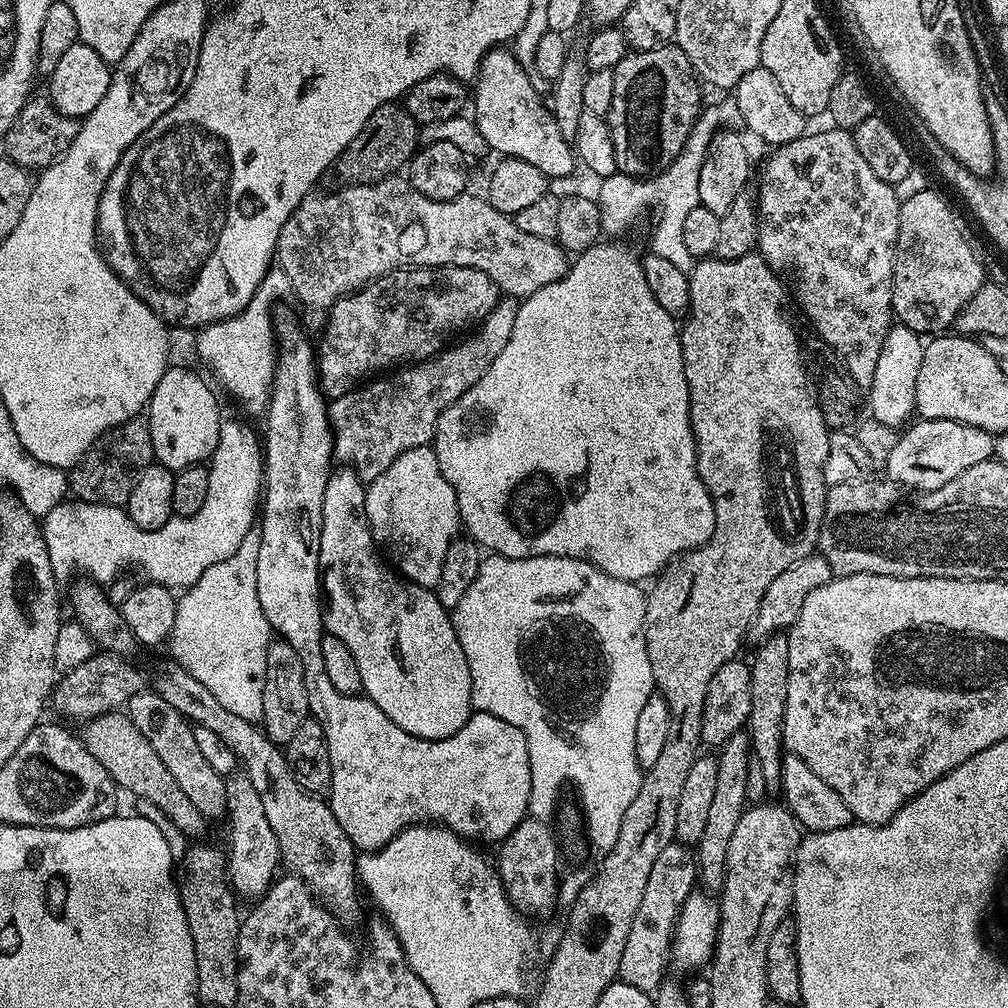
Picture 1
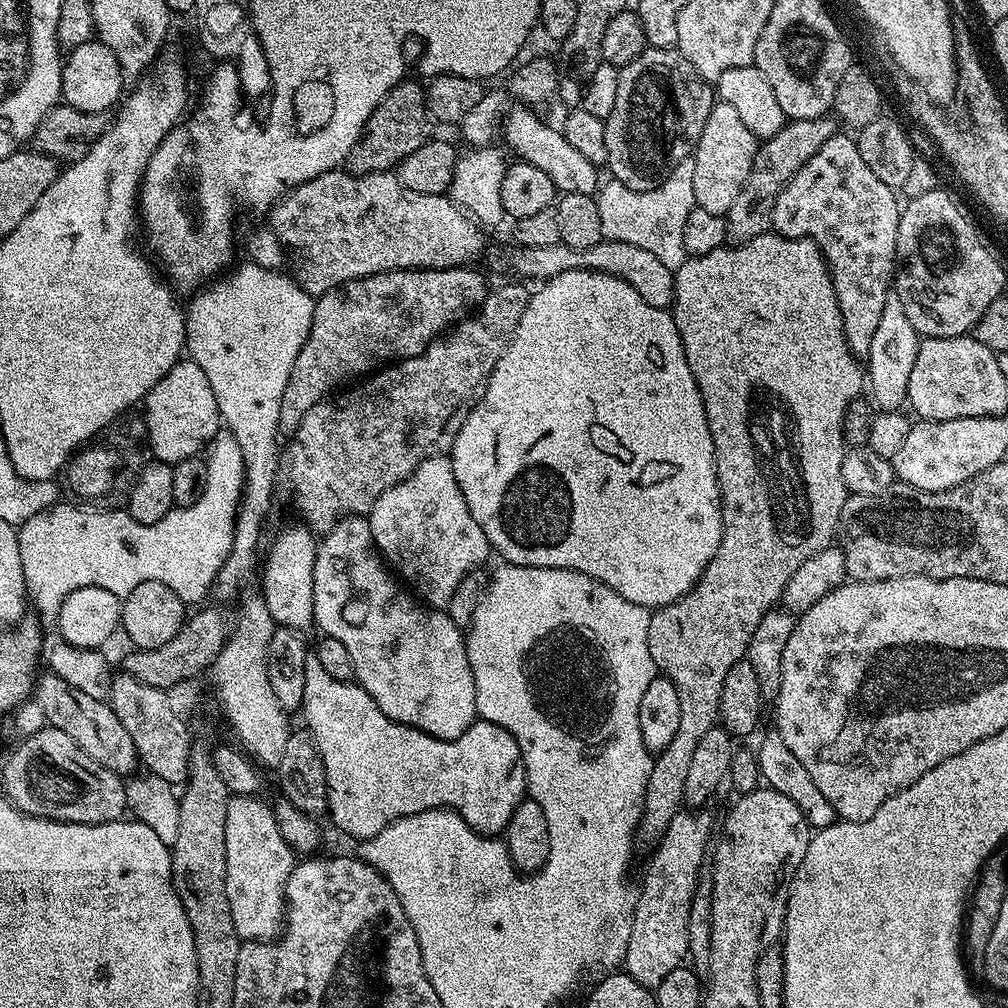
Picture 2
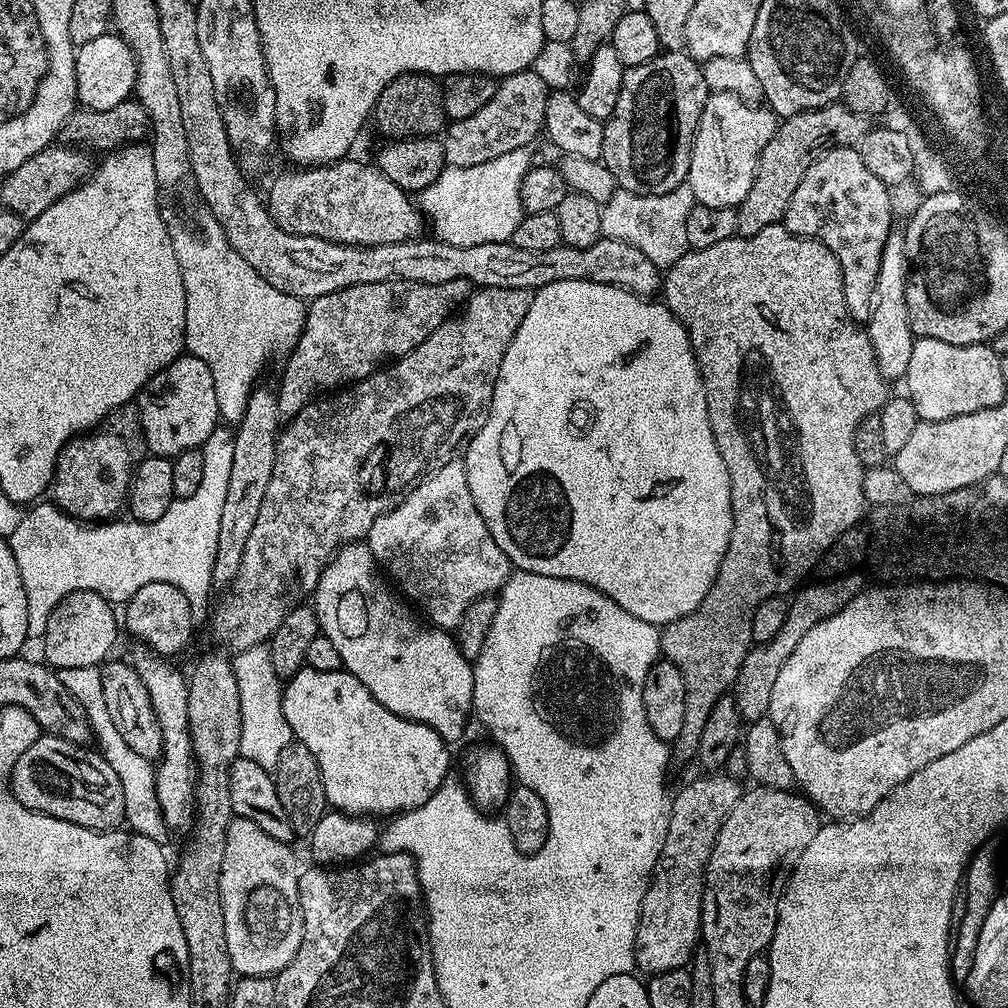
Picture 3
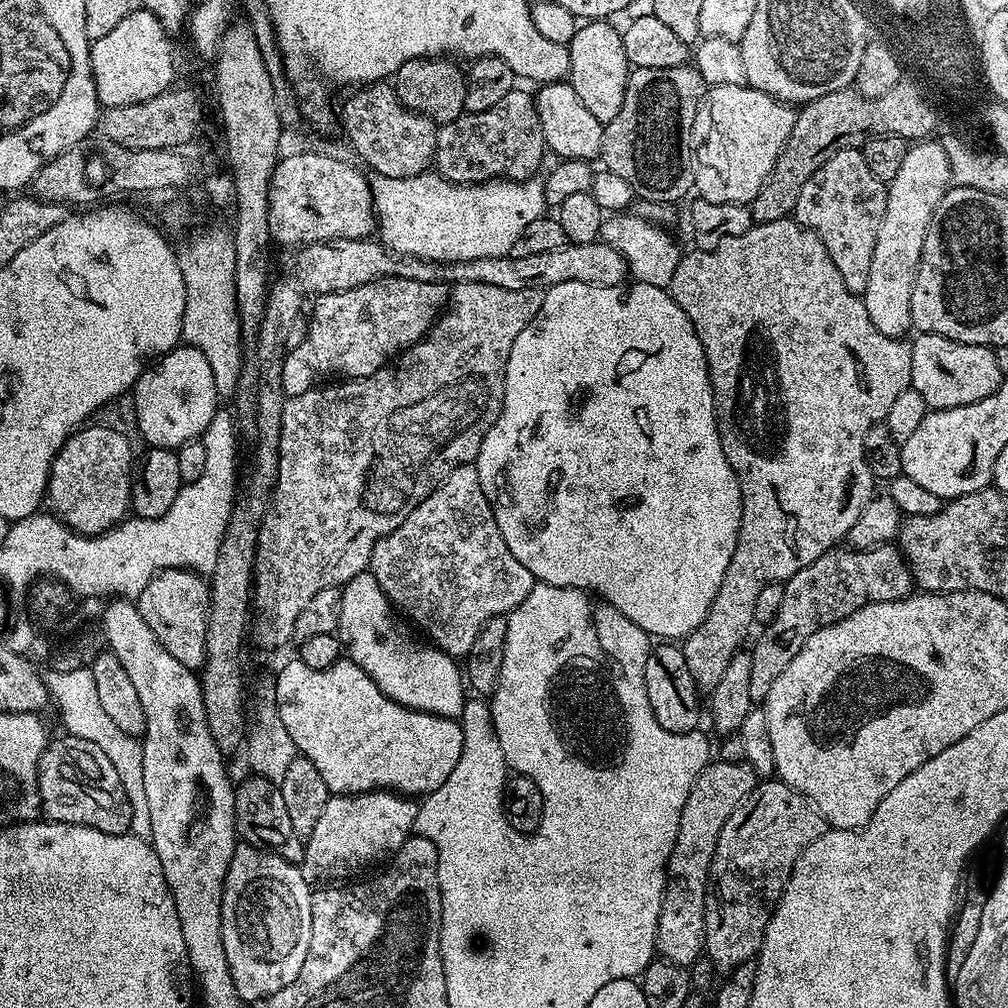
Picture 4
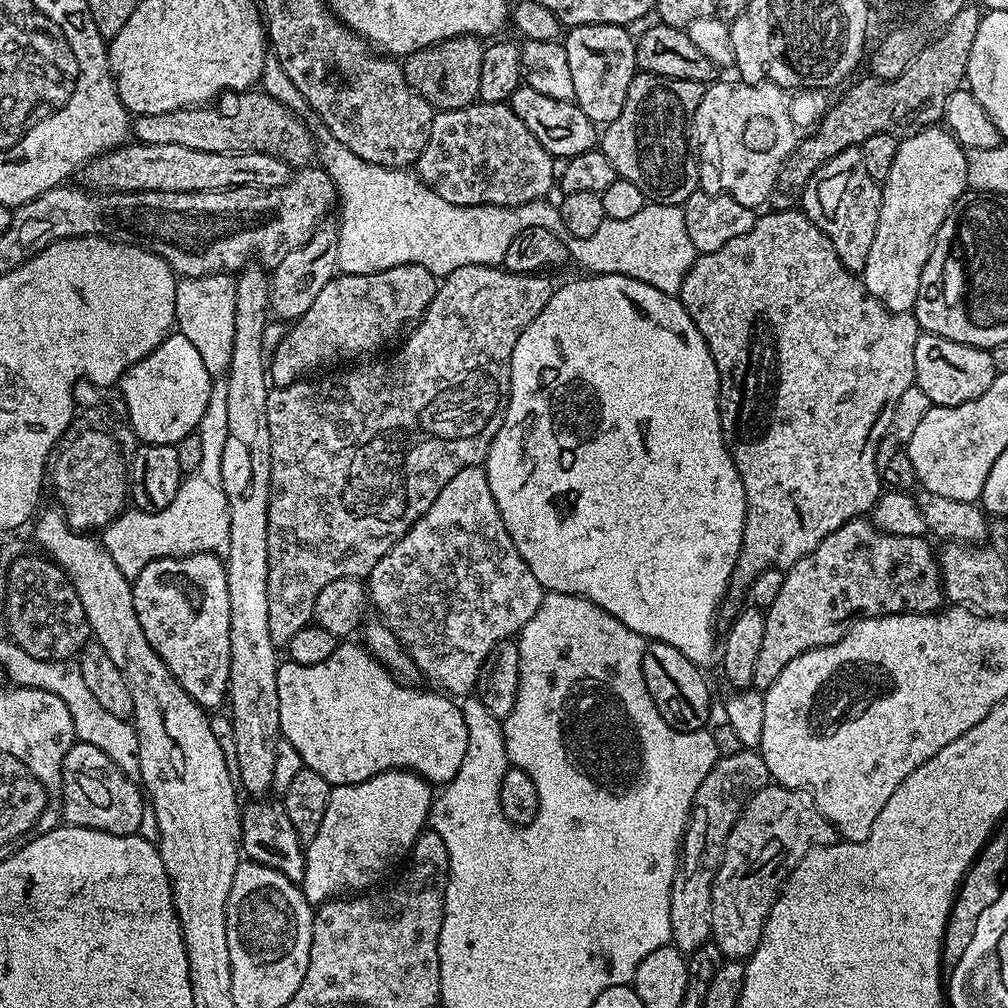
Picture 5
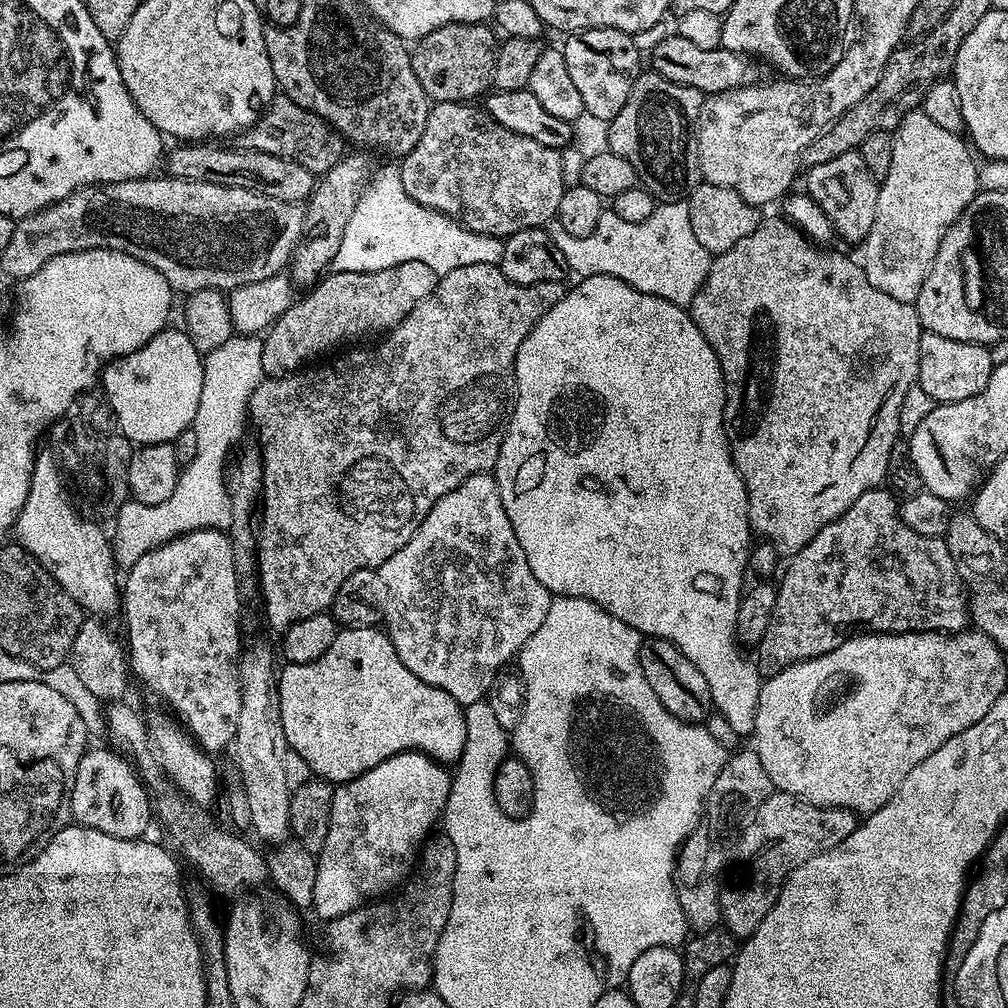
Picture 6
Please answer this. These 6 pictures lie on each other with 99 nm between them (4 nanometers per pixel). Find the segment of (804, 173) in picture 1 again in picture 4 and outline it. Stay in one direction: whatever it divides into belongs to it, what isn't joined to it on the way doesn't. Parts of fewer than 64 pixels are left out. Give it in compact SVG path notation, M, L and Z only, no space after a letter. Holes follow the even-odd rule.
M860 148L838 150L838 154L831 156L809 178L806 186L802 186L802 194L798 194L798 206L794 218L801 226L818 234L830 258L834 258L834 266L838 266L838 274L842 274L846 290L862 294L866 290L866 282L870 282L870 261L874 258L874 242L878 242L878 226L882 226L882 214L886 210L887 197L885 181L874 178L870 166L866 166L866 158Z

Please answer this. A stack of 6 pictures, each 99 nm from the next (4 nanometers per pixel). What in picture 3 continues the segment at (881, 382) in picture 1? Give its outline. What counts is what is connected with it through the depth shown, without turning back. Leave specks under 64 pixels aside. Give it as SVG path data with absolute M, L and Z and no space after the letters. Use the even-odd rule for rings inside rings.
M903 235L889 236L882 252L882 266L878 268L876 301L872 303L872 319L866 324L868 337L874 346L878 370L889 382L903 378L910 366L910 350L914 333L912 325L908 322L908 307L906 306L906 281L908 281L909 267Z

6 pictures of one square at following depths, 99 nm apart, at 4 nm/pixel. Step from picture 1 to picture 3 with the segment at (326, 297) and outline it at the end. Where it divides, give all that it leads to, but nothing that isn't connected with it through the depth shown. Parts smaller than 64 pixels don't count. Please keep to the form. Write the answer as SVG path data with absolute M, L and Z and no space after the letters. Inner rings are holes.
M345 158L323 166L289 167L289 172L282 173L273 182L268 196L266 192L266 203L272 215L276 217L276 224L290 234L313 236L363 248L417 239L421 235L422 213L413 197L394 186L394 182L390 182L390 178L386 178L386 174L382 174L380 169L371 163L363 164L360 160L352 159Z

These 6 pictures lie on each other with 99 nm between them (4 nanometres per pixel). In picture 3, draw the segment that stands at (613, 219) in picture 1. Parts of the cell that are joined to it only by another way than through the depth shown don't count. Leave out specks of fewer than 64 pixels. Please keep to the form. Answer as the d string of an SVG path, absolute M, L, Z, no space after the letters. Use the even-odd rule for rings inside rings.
M682 183L661 196L639 196L633 192L621 191L619 200L620 228L609 227L606 232L607 239L638 246L638 250L642 250L642 254L646 254L646 258L650 258L650 262L654 262L661 270L666 270L671 264L678 262L682 254L689 252L686 242L686 217L697 202L688 183Z

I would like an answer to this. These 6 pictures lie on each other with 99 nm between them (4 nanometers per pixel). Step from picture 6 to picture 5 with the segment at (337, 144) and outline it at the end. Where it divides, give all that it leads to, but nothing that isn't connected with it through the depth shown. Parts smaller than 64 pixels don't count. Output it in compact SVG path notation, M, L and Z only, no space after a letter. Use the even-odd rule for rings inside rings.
M263 90L249 91L237 100L240 101L233 116L215 112L212 106L179 108L166 114L135 117L131 121L130 132L136 135L133 137L139 143L154 146L190 146L190 150L206 150L210 154L265 152L286 162L292 170L307 168L316 160L316 139L301 113L291 112Z

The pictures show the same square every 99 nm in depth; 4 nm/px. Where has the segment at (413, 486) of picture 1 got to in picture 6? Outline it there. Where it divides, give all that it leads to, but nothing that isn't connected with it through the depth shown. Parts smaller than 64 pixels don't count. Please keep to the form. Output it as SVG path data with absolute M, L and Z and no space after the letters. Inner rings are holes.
M487 472L466 478L450 494L434 502L410 542L380 564L378 582L382 582L384 599L382 624L394 650L398 650L398 658L406 662L406 670L450 694L462 706L487 697L498 673L507 665L504 663L515 661L530 634L542 626L554 599L534 578L534 570L530 570L530 562L526 562L526 554L518 546L514 526L506 518L495 475Z

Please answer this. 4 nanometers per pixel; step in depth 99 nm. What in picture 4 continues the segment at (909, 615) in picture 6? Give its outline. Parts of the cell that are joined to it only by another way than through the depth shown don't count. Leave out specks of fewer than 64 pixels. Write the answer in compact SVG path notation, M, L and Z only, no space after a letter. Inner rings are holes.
M879 544L877 548L844 546L839 550L827 552L814 562L810 562L810 566L798 570L798 574L794 574L789 580L783 581L783 586L782 606L778 606L778 614L771 624L761 631L764 633L757 638L756 645L751 645L750 648L752 654L750 698L754 702L764 701L770 694L770 686L774 686L774 682L778 682L779 676L782 675L782 670L786 670L786 666L790 666L790 658L794 658L794 654L798 654L798 650L802 650L802 646L806 646L806 638L810 638L810 634L814 634L820 628L825 628L836 620L854 614L862 606L874 602L905 600L914 592L912 569L909 568L903 552L892 544Z

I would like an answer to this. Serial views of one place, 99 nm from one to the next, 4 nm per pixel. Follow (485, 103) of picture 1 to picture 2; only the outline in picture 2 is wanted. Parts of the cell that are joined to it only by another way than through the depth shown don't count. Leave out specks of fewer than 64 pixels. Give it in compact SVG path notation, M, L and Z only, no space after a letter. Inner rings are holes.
M516 106L505 115L502 121L502 140L509 144L517 152L519 159L525 164L538 166L538 170L543 170L550 182L554 182L557 193L563 194L586 194L592 196L595 193L596 183L600 176L597 165L592 164L570 142L566 142L563 131L559 127L547 128L538 117L535 116L533 109L528 106Z

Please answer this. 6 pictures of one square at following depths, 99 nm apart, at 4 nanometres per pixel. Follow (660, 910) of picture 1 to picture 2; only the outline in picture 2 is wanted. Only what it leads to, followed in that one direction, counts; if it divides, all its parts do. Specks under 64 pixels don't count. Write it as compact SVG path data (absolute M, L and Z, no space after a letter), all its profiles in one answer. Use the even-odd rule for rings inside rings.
M708 810L677 812L670 826L666 826L664 835L659 837L657 844L660 845L648 864L644 885L641 883L638 888L630 942L626 946L622 968L649 990L654 990L670 970L681 967L688 960L690 906L709 855L708 839L712 836L712 816L704 811Z

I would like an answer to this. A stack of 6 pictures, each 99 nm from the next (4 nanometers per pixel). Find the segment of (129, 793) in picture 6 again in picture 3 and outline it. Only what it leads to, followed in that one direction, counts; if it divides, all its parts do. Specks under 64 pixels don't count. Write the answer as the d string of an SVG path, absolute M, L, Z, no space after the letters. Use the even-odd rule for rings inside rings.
M41 734L14 762L10 773L10 787L18 802L26 806L30 812L41 812L53 820L74 822L78 828L89 828L101 834L119 829L124 824L126 802L122 802L122 786L118 783L118 774L110 770L110 762L106 762L99 751L84 752L81 745L64 740L60 736Z

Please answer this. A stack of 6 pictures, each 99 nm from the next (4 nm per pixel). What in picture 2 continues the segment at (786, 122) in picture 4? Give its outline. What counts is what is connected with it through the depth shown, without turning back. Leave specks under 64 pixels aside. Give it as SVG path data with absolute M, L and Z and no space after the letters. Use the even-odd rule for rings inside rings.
M723 102L713 103L710 118L706 118L706 126L702 126L702 134L691 157L694 162L696 207L710 210L710 214L727 214L734 198L738 198L738 190L742 190L750 174L757 147L758 137L743 124L742 118L738 118L734 106Z

